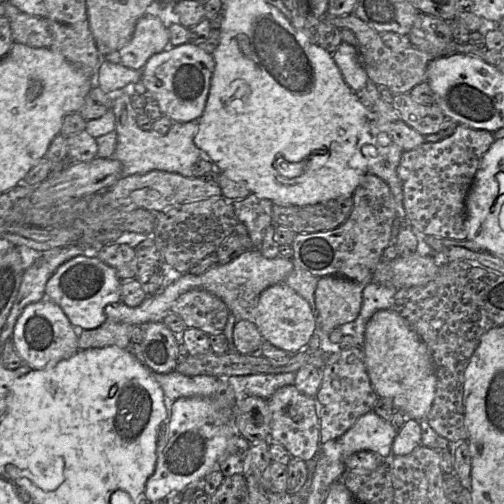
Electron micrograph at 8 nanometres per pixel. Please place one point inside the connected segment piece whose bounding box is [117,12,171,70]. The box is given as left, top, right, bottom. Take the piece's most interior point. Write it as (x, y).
(151, 35)

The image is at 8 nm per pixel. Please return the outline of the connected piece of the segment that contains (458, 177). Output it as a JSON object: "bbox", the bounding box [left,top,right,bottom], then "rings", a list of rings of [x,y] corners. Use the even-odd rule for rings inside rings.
{"bbox":[397,125,494,239],"rings":[[[458,125],[447,138],[403,152],[397,168],[403,187],[403,206],[407,223],[418,235],[467,239],[466,197],[482,157],[494,141],[492,132]]]}

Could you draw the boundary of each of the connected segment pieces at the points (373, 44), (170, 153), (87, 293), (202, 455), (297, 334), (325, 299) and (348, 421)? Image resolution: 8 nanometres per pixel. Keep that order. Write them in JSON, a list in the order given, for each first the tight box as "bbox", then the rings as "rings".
[{"bbox":[323,13,438,95],"rings":[[[353,13],[343,16],[326,14],[323,19],[339,29],[347,28],[354,33],[357,39],[356,49],[360,62],[367,73],[369,81],[377,86],[386,87],[393,95],[409,93],[415,86],[426,81],[429,63],[434,58],[438,58],[412,45],[402,52],[394,52],[383,43],[381,34]]]},{"bbox":[107,89,200,178],"rings":[[[130,89],[107,93],[113,94],[113,113],[117,132],[117,144],[112,158],[121,162],[122,177],[145,174],[153,170],[177,173],[189,178],[194,177],[193,166],[200,158],[200,150],[194,143],[199,129],[199,120],[174,123],[166,135],[160,135],[153,130],[144,131],[137,125]]]},{"bbox":[46,256,122,328],"rings":[[[77,256],[60,265],[46,284],[46,299],[56,303],[73,327],[98,328],[106,321],[105,307],[121,302],[122,281],[116,271],[95,256]]]},{"bbox":[144,385,239,503],"rings":[[[231,385],[223,393],[216,393],[212,397],[181,397],[173,402],[172,412],[168,421],[168,426],[160,440],[157,442],[155,470],[154,473],[148,478],[145,486],[144,498],[148,502],[151,503],[158,500],[165,500],[168,496],[170,496],[173,493],[183,492],[190,484],[196,481],[203,481],[206,478],[206,476],[209,475],[211,472],[219,470],[219,463],[223,454],[226,451],[229,439],[232,436],[239,434],[236,432],[236,409],[236,393]]]},{"bbox":[255,283,316,354],"rings":[[[284,283],[272,285],[261,292],[256,302],[255,324],[264,341],[290,354],[305,349],[316,329],[309,303]]]},{"bbox":[315,277,363,336],"rings":[[[321,277],[315,303],[321,318],[321,331],[329,336],[339,326],[354,322],[362,305],[363,285],[343,277]]]},{"bbox":[315,347,378,443],"rings":[[[361,347],[329,354],[328,362],[322,369],[322,383],[315,397],[320,420],[320,443],[342,436],[361,416],[373,411],[378,398],[366,370]]]}]

